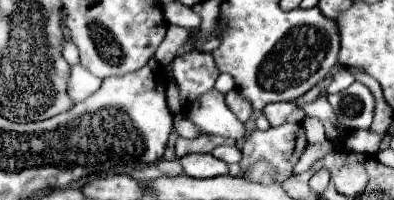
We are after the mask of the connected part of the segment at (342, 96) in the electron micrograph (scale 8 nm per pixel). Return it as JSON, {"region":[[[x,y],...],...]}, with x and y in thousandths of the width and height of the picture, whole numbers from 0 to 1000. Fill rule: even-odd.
{"region":[[[893,415],[883,445],[832,475],[863,615],[888,645],[939,645],[949,585],[949,475],[919,415]]]}

